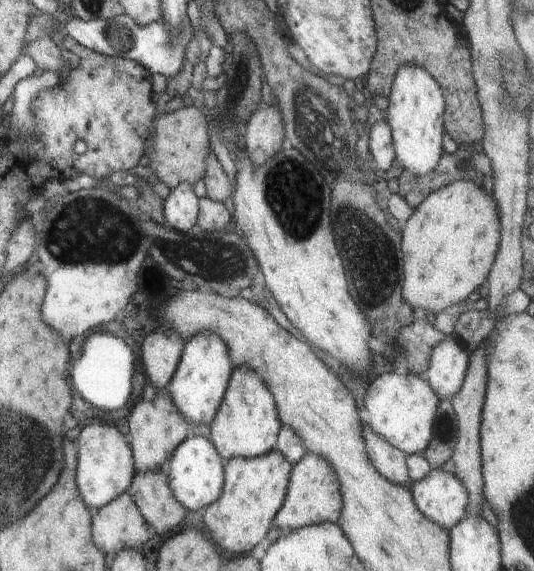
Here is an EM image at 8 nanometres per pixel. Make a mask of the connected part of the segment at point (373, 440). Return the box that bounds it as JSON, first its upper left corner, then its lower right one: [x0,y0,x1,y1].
[361,412,410,484]

